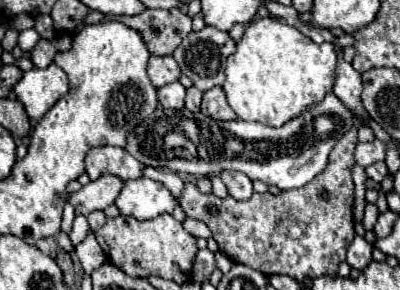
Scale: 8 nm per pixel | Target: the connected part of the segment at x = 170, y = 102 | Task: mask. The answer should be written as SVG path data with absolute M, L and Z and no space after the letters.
M171 82L171 84L163 86L163 88L159 88L157 94L159 94L161 106L165 106L165 108L175 108L175 110L183 108L185 88L183 88L181 82Z

